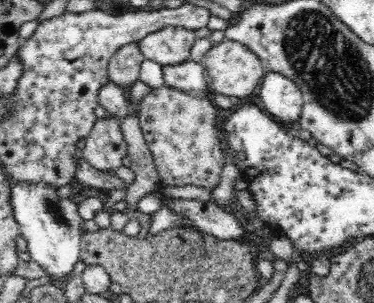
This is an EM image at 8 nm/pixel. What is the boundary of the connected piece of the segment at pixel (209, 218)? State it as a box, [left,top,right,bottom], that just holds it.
[163,196,247,241]

